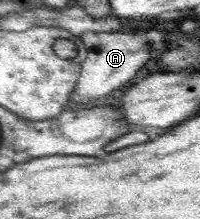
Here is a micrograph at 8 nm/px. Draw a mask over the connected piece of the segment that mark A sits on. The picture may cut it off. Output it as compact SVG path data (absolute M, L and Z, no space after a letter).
M136 31L135 33L87 32L81 37L87 49L87 56L81 65L81 72L74 95L80 97L79 105L88 105L96 99L107 97L114 89L120 89L124 83L142 69L142 66L152 59L150 52L151 31Z

